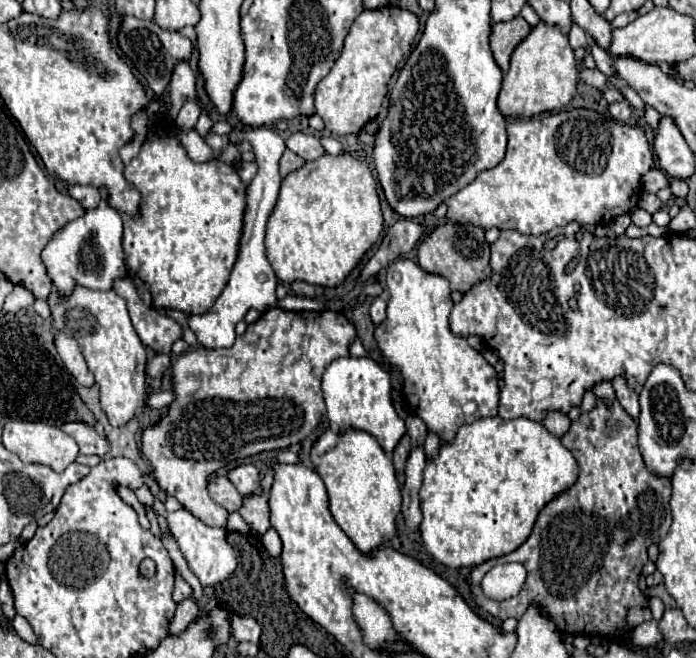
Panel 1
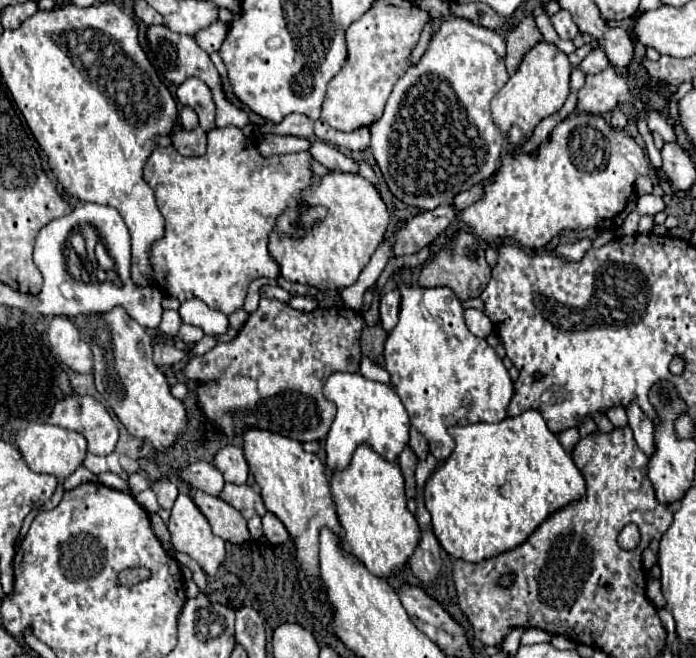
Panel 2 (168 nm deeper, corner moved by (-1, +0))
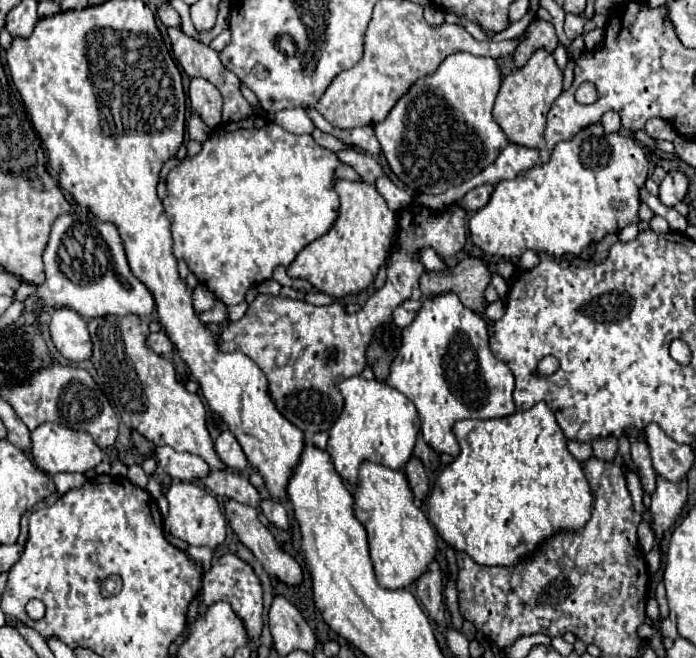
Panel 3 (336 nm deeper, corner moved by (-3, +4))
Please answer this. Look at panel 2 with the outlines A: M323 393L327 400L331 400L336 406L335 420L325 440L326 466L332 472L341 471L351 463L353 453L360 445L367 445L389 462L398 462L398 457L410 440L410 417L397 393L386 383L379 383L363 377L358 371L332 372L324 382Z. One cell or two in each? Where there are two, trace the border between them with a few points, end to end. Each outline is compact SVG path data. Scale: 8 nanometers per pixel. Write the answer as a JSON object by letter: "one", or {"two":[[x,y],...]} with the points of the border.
{"A":"one"}

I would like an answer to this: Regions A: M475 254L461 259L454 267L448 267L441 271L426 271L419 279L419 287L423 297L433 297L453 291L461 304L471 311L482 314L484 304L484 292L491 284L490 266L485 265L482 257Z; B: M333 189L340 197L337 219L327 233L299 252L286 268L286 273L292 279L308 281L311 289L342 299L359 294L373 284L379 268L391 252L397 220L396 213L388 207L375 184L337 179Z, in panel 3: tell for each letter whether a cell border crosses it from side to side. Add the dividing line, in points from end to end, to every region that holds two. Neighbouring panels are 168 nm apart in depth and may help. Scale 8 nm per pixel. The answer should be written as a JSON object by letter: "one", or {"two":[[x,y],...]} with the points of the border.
{"A":"one","B":"one"}

